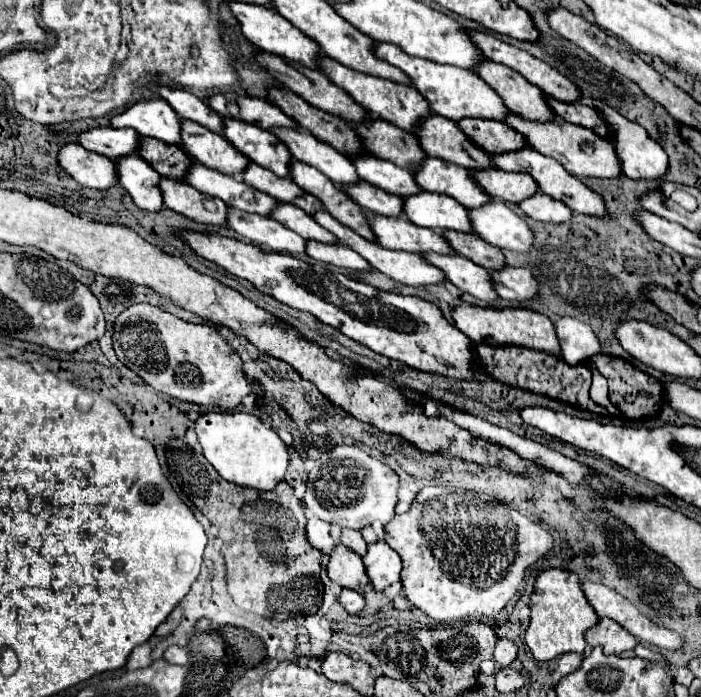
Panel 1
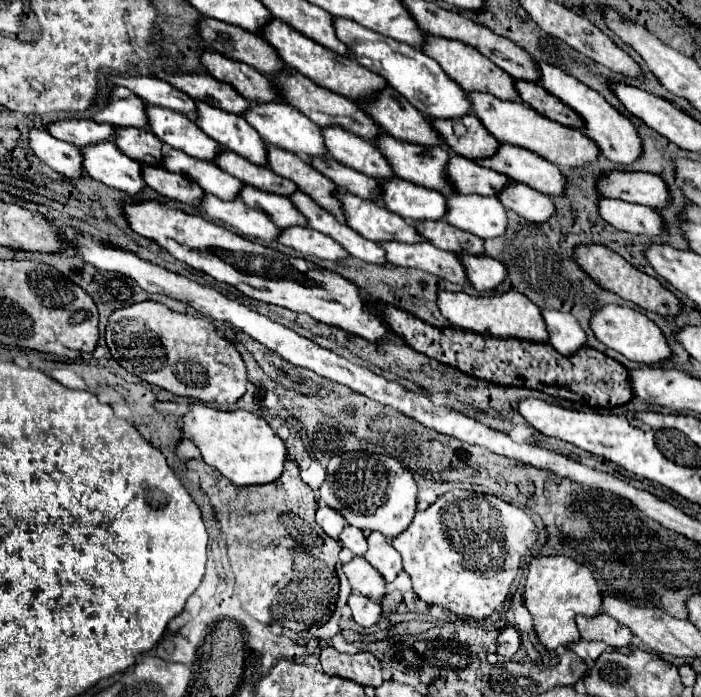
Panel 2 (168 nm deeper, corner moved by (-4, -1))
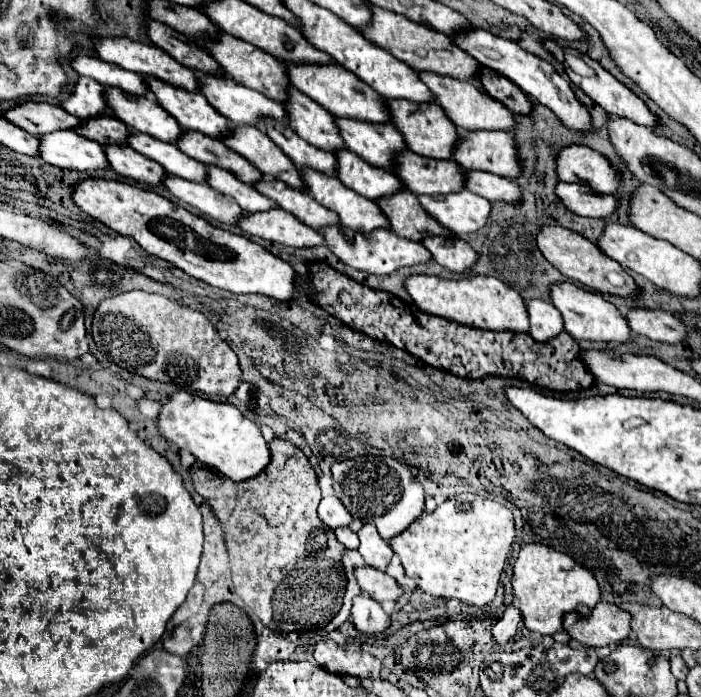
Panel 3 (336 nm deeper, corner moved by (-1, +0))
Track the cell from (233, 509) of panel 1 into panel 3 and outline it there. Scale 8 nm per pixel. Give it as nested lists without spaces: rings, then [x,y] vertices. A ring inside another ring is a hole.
[[[283,439],[271,441],[269,447],[271,447],[271,465],[267,467],[267,471],[263,471],[263,475],[259,475],[255,479],[249,479],[247,483],[235,483],[235,499],[217,497],[217,499],[205,499],[205,501],[209,501],[211,509],[215,511],[217,519],[223,527],[225,543],[227,543],[227,551],[229,551],[229,559],[231,559],[231,573],[233,573],[235,591],[243,599],[243,603],[257,613],[257,617],[263,621],[263,625],[267,625],[275,631],[285,631],[285,633],[291,633],[291,631],[305,633],[305,631],[323,629],[339,613],[339,609],[343,605],[343,595],[345,595],[345,583],[347,581],[345,581],[345,571],[343,571],[343,565],[341,565],[341,555],[343,555],[345,547],[335,539],[335,535],[329,527],[323,527],[323,523],[317,517],[317,505],[321,501],[321,491],[317,487],[315,471],[311,467],[311,463],[307,461],[307,457],[303,455],[303,451],[297,449],[295,445],[291,445],[289,441],[283,441]]]

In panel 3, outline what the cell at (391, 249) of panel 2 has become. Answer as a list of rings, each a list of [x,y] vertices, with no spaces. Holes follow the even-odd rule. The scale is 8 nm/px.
[[[325,227],[325,229],[321,229],[321,233],[323,233],[325,243],[329,245],[329,249],[343,263],[347,263],[347,265],[351,265],[351,267],[355,267],[359,271],[367,271],[367,273],[375,273],[375,275],[387,275],[387,273],[393,273],[393,271],[397,271],[401,267],[433,261],[433,255],[421,243],[397,237],[393,231],[387,231],[387,229],[377,229],[377,231],[371,231],[369,235],[345,229],[349,241],[343,237],[339,227]]]

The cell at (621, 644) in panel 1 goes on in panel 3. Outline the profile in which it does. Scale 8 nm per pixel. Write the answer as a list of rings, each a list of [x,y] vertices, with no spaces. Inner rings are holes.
[[[599,601],[593,609],[579,605],[577,611],[567,613],[565,631],[585,647],[615,647],[629,637],[629,619],[629,613],[617,605]]]

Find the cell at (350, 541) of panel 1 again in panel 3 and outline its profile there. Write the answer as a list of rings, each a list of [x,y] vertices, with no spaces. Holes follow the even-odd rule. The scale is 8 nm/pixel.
[[[339,527],[335,529],[335,537],[347,547],[347,549],[357,549],[359,547],[359,537],[353,533],[349,527]]]

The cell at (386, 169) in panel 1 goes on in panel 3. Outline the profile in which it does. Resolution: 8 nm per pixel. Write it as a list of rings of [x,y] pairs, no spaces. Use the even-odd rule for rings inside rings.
[[[291,87],[285,107],[289,111],[289,127],[295,129],[295,133],[299,133],[299,137],[303,137],[307,143],[329,153],[345,149],[335,117],[319,103],[307,99],[307,95]]]

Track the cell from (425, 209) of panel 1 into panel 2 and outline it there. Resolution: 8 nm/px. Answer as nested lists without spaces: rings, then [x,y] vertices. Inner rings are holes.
[[[382,180],[382,202],[390,212],[418,222],[418,220],[442,220],[446,214],[446,200],[442,192],[430,188],[418,188],[408,180]]]

